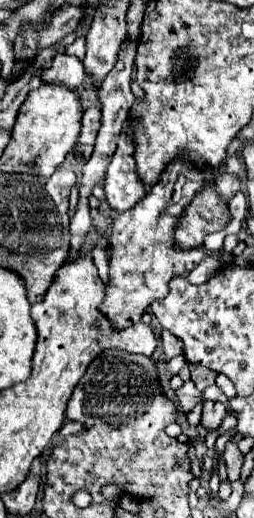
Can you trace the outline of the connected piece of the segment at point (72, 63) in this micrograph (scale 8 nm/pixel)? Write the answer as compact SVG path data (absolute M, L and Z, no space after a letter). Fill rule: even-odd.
M68 54L54 56L52 66L42 72L42 80L44 82L64 84L64 86L72 88L74 92L80 88L80 84L84 82L84 78L86 78L84 64L76 56L68 56Z

